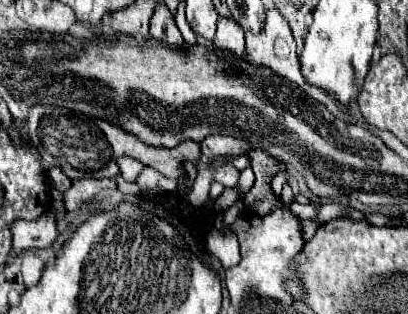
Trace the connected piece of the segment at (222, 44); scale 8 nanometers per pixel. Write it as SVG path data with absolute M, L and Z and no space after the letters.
M218 18L218 32L214 46L222 52L228 52L236 58L244 60L246 44L244 44L244 32L232 18Z

